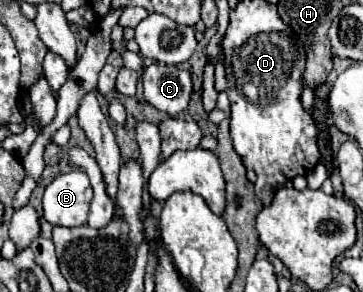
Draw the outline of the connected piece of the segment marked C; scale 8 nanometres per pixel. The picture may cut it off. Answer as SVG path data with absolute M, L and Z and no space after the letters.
M150 64L144 72L144 98L154 108L174 116L186 110L192 94L192 76L178 66Z

